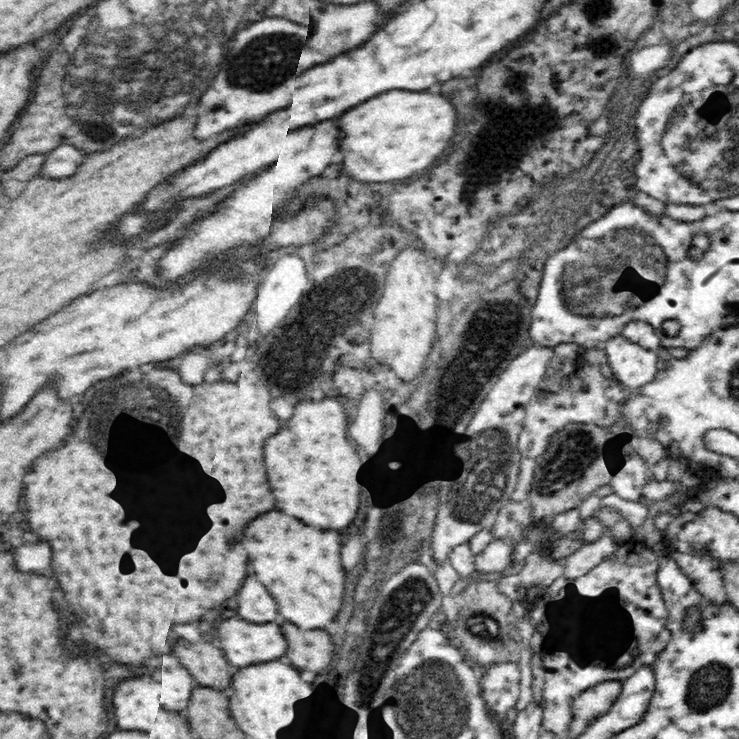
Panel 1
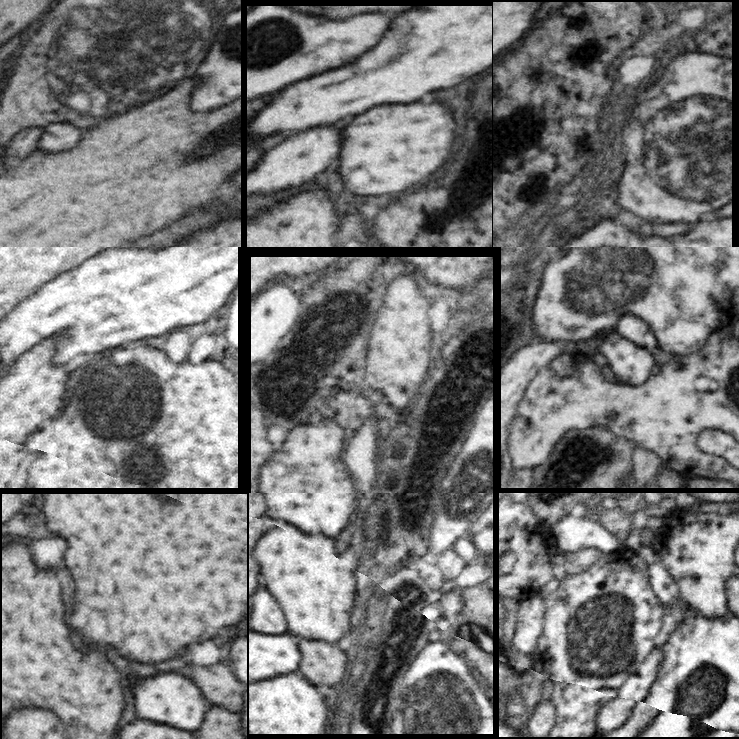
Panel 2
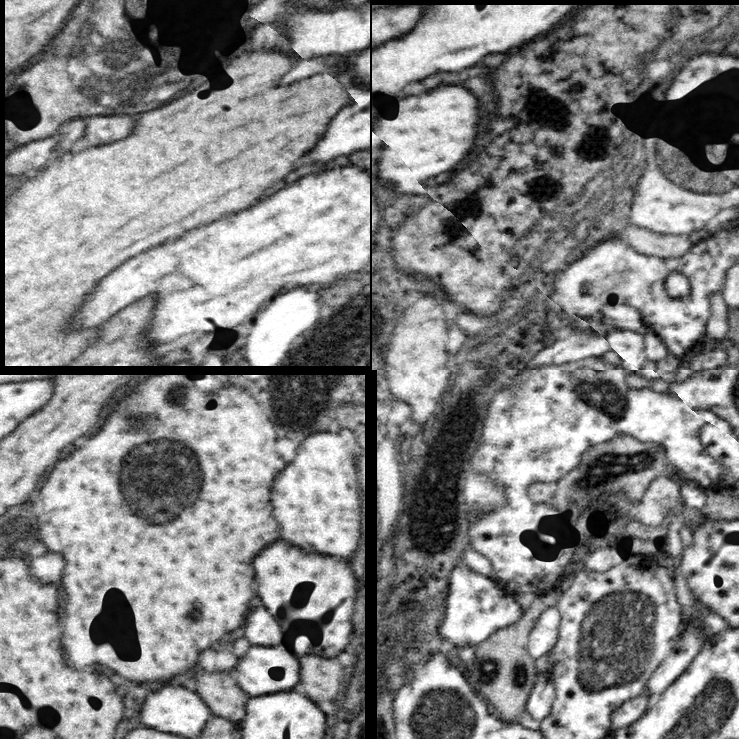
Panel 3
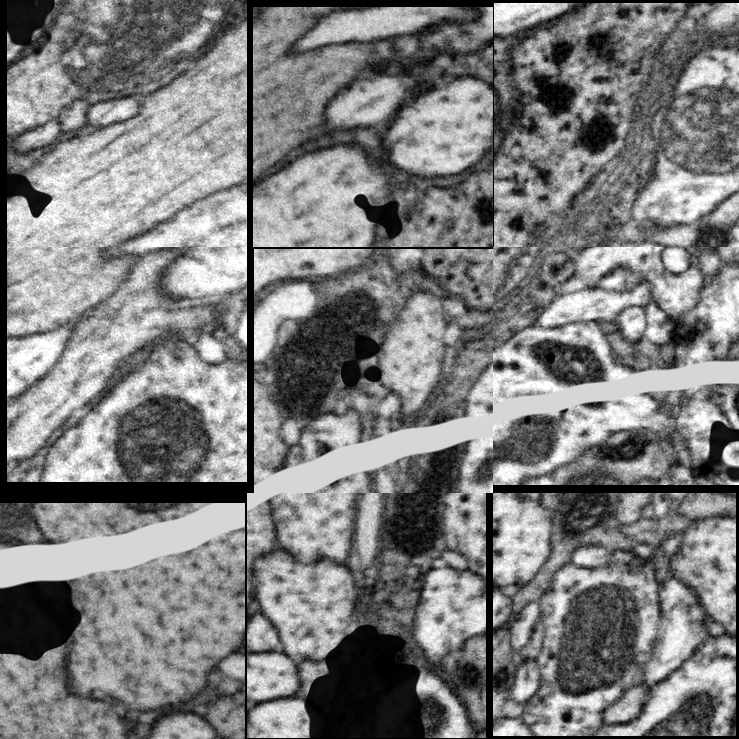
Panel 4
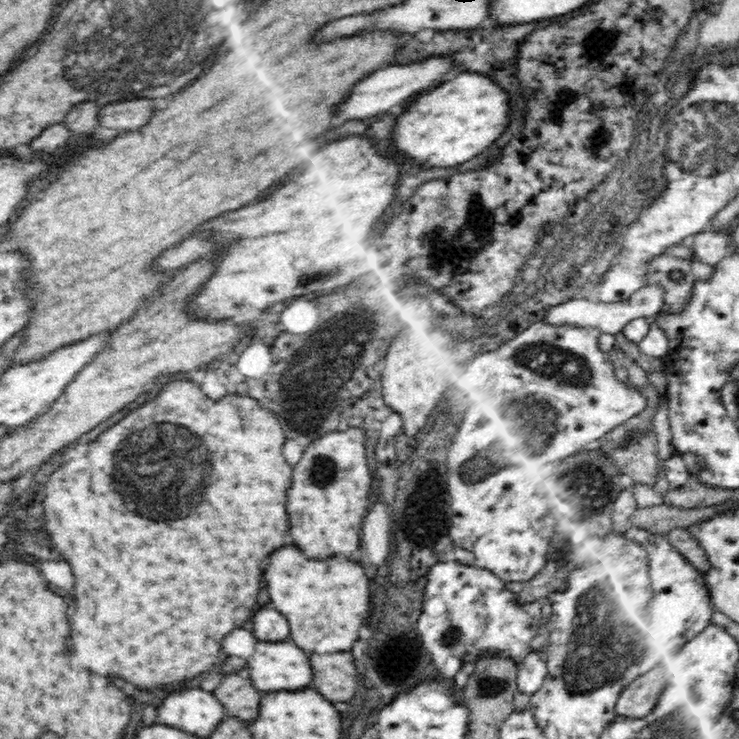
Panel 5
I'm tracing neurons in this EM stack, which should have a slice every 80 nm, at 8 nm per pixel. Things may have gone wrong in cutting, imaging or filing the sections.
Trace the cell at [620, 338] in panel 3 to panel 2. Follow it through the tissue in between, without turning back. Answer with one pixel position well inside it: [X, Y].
[631, 363]

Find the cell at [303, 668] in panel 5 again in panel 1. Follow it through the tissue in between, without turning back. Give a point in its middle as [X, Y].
[244, 644]

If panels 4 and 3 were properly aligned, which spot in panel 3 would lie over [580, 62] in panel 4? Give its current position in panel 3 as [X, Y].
[576, 72]

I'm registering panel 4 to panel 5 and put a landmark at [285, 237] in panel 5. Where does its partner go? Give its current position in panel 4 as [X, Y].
[283, 224]

